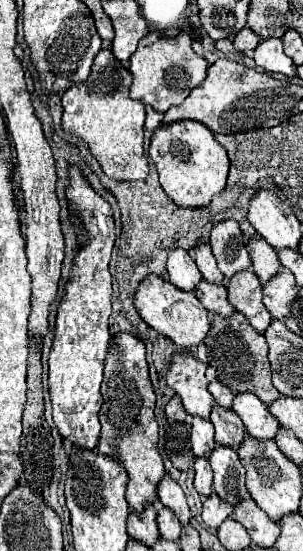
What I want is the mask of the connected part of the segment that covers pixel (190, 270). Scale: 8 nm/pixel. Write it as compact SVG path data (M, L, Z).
M174 250L170 256L168 256L168 276L170 276L170 282L174 286L180 286L180 290L186 290L186 292L194 292L198 282L202 280L202 274L194 262L194 258L186 252L186 250Z

